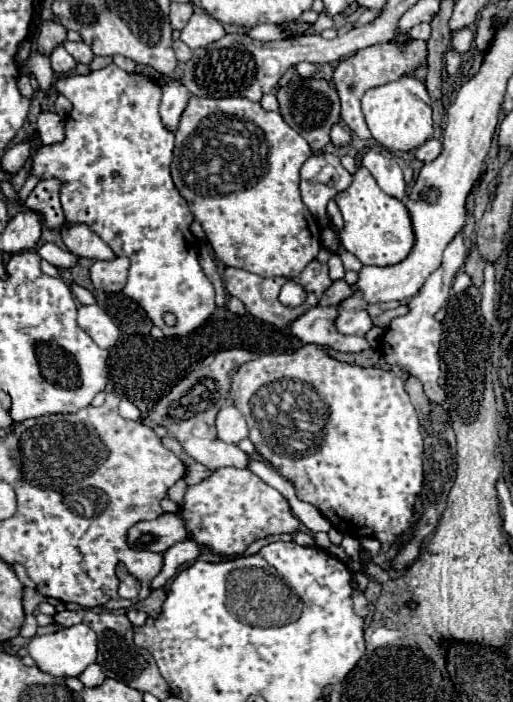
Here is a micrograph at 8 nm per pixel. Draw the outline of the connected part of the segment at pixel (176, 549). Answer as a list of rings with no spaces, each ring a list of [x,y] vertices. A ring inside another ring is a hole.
[[[181,540],[181,542],[175,542],[171,548],[167,548],[163,552],[163,568],[161,572],[155,576],[155,580],[151,582],[151,588],[161,588],[165,586],[165,582],[169,578],[173,578],[175,570],[183,564],[183,562],[189,562],[189,560],[195,560],[199,554],[203,552],[203,548],[199,548],[199,544],[195,544],[193,540]]]

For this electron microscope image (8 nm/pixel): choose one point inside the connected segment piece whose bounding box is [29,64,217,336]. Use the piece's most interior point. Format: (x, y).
(113, 163)

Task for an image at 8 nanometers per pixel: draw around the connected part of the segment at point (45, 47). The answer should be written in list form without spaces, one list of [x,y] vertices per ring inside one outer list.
[[[45,20],[41,24],[39,30],[39,38],[37,38],[37,50],[45,56],[51,54],[51,50],[55,48],[55,44],[63,44],[67,40],[67,30],[55,22],[55,20]]]

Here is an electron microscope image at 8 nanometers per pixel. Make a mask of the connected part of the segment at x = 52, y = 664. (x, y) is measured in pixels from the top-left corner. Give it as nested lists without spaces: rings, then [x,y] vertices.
[[[29,614],[25,618],[25,624],[21,628],[21,636],[31,638],[27,650],[29,656],[35,660],[37,668],[45,674],[51,674],[55,678],[69,678],[69,676],[81,676],[83,670],[95,662],[97,658],[97,636],[91,628],[87,628],[85,624],[75,624],[71,628],[61,628],[55,634],[45,634],[45,636],[35,636],[37,630],[37,622],[35,616]]]

